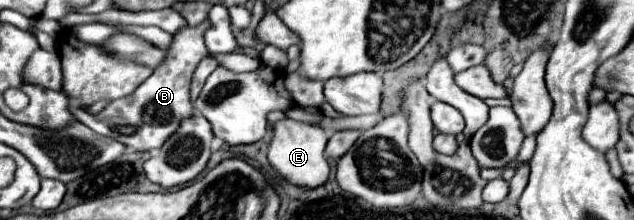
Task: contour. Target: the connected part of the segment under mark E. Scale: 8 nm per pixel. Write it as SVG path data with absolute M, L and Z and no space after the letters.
M284 118L274 124L274 136L268 146L268 162L272 170L288 184L294 184L298 188L324 186L330 176L330 166L328 160L324 158L326 142L328 142L328 134L322 128Z

